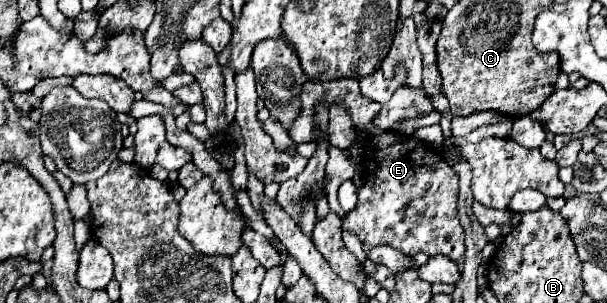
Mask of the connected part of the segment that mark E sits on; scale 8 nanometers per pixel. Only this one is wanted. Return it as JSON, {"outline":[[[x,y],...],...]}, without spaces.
{"outline":[[[330,80],[330,82],[306,82],[300,92],[300,114],[298,118],[292,120],[292,126],[288,130],[290,138],[300,144],[300,142],[312,142],[318,134],[318,126],[314,122],[316,118],[316,106],[348,106],[348,114],[354,122],[354,130],[366,134],[366,170],[364,170],[364,184],[358,192],[358,204],[354,210],[346,212],[342,218],[342,230],[352,232],[354,236],[360,238],[364,246],[378,246],[378,244],[388,244],[402,254],[414,256],[414,254],[428,254],[428,256],[448,256],[452,260],[460,260],[466,252],[464,248],[464,228],[460,226],[460,218],[456,212],[456,202],[458,202],[458,176],[456,172],[448,166],[448,162],[440,156],[440,150],[428,146],[414,134],[404,136],[402,132],[388,132],[380,130],[374,126],[374,116],[380,112],[380,104],[364,98],[358,88],[358,80]]]}

